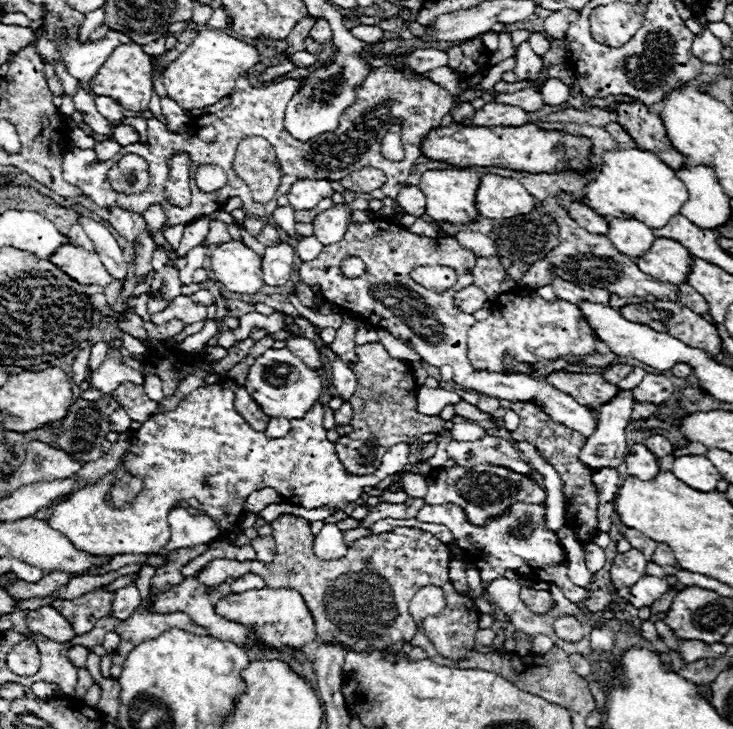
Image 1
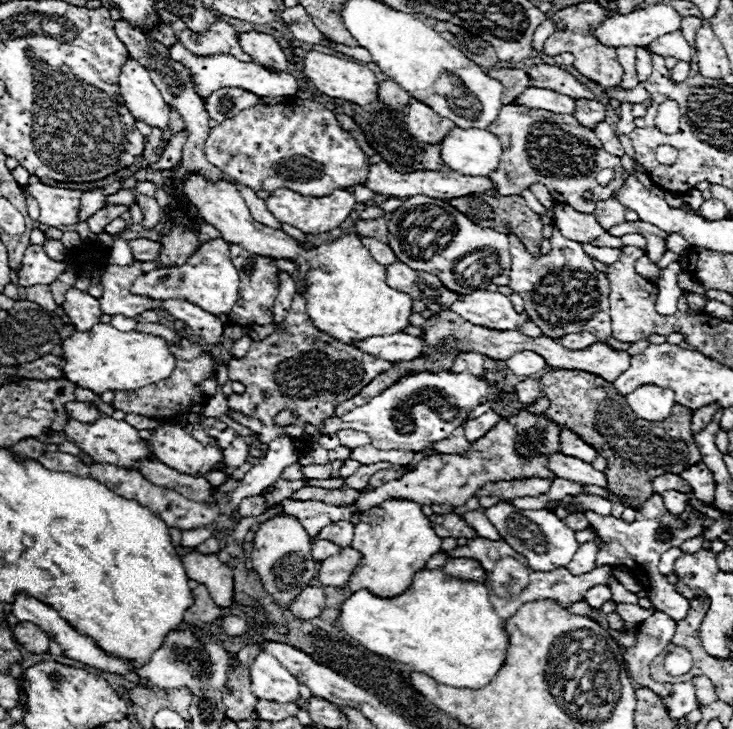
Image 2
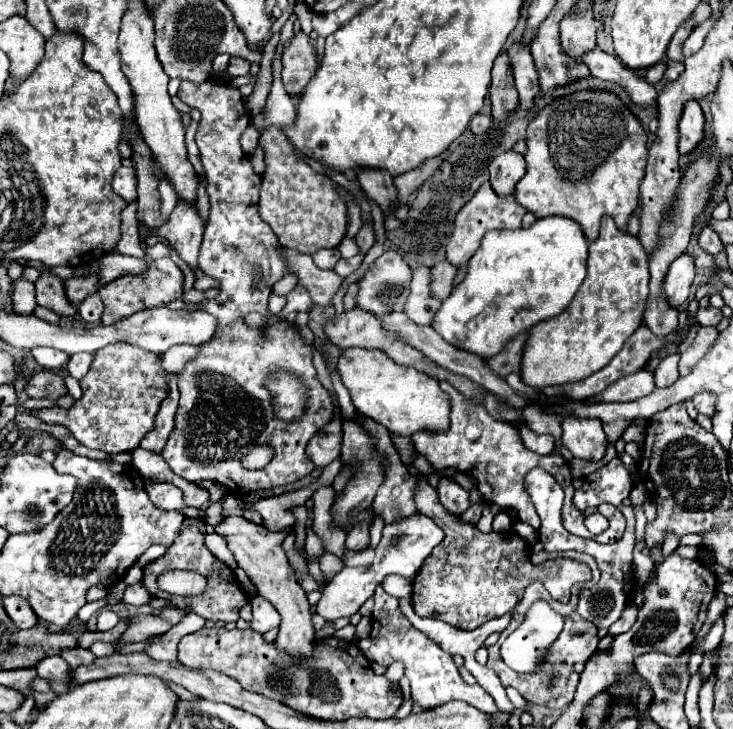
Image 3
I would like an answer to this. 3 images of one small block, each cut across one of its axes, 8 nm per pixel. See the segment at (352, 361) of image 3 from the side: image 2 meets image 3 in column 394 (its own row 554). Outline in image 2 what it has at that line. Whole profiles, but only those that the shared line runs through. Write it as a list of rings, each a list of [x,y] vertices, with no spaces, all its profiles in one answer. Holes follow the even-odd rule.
[[[402,498],[384,500],[380,506],[366,510],[354,528],[352,548],[360,550],[362,562],[354,570],[348,588],[352,592],[368,588],[380,598],[394,598],[396,594],[402,594],[410,586],[412,576],[426,568],[426,562],[440,552],[440,540],[442,538],[434,532],[432,522],[418,502]]]

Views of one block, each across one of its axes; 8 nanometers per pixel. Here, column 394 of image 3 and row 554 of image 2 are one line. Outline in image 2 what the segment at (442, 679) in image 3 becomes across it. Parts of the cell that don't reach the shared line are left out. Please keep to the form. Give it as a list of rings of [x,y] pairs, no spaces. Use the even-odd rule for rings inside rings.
[[[654,494],[644,506],[642,510],[636,514],[636,520],[634,522],[624,522],[622,518],[614,518],[614,516],[600,516],[596,512],[590,512],[586,510],[584,512],[586,520],[590,522],[590,526],[594,530],[598,530],[598,536],[606,542],[606,548],[598,550],[598,556],[596,556],[596,566],[604,566],[604,564],[610,564],[610,566],[628,566],[632,568],[634,576],[642,582],[644,586],[644,592],[646,596],[652,600],[652,604],[656,606],[656,610],[668,614],[672,620],[682,620],[686,616],[686,612],[690,610],[690,602],[680,596],[680,592],[676,590],[674,584],[668,584],[666,576],[662,576],[658,572],[658,560],[660,556],[672,548],[672,546],[682,546],[684,540],[690,540],[690,538],[696,538],[700,536],[704,530],[706,530],[706,524],[710,524],[708,516],[704,512],[700,512],[692,502],[686,504],[686,510],[680,514],[680,516],[672,516],[668,512],[668,508],[664,506],[662,502],[662,496],[660,494]]]

